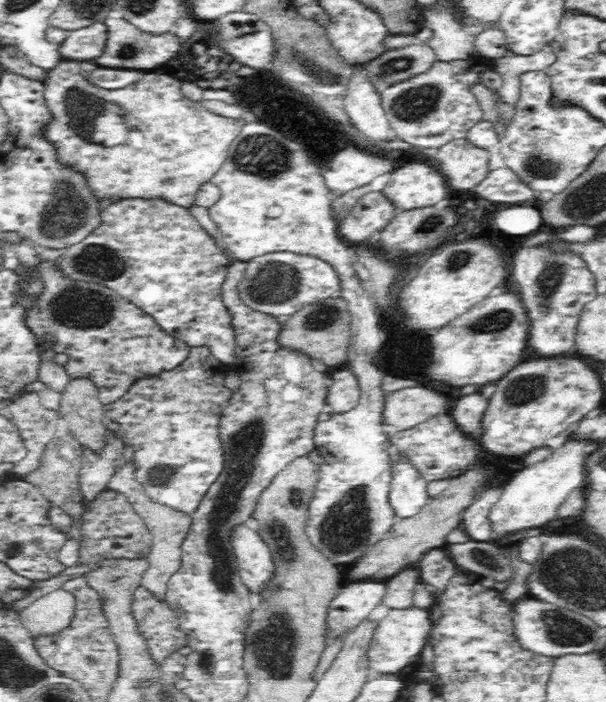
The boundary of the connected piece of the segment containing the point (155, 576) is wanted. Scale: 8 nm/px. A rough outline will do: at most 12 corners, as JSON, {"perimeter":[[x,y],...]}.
{"perimeter":[[125,464],[109,489],[126,496],[153,541],[141,585],[164,602],[191,515],[153,502]]}

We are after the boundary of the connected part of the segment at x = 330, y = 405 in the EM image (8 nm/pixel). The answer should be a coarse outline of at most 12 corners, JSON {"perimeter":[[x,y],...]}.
{"perimeter":[[346,366],[332,374],[324,417],[358,406],[359,384]]}

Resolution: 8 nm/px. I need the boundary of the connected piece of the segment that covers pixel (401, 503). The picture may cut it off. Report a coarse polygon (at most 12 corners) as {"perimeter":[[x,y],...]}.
{"perimeter":[[396,460],[388,503],[412,518],[428,503],[426,480]]}

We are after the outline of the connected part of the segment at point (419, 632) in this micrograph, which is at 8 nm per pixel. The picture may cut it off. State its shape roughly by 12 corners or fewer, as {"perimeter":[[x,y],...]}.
{"perimeter":[[419,605],[375,625],[370,670],[398,674],[419,660],[433,625]]}

